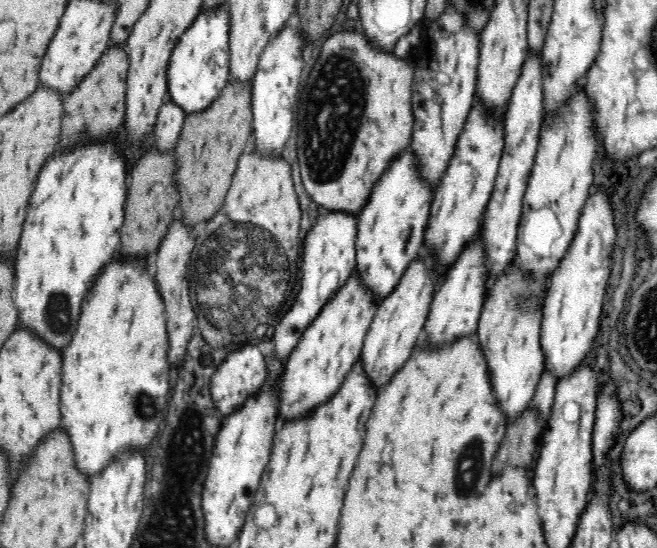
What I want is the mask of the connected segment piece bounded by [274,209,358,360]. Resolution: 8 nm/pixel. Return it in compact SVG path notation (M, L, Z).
M320 209L318 216L310 227L310 232L302 241L301 260L299 272L301 277L301 287L297 292L294 304L286 314L284 314L278 325L275 326L275 348L276 357L284 360L296 346L304 329L311 324L316 315L323 310L324 304L330 297L335 296L339 286L344 284L346 278L351 273L356 258L358 221L354 213L342 210Z

